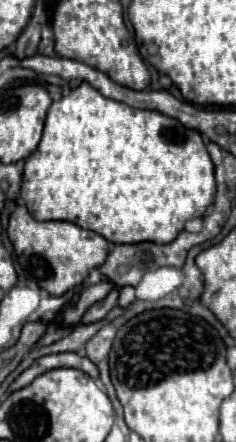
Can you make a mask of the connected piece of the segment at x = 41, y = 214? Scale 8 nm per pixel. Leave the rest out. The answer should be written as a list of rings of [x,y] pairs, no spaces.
[[[81,84],[79,88],[71,90],[65,98],[51,104],[45,120],[43,138],[37,146],[37,150],[25,160],[25,172],[23,172],[23,184],[21,184],[21,198],[27,204],[27,210],[35,220],[65,220],[73,222],[79,228],[93,230],[101,234],[107,242],[113,244],[137,244],[137,242],[155,242],[155,244],[169,244],[177,238],[177,234],[183,230],[185,222],[197,216],[203,216],[207,206],[213,202],[215,196],[215,176],[213,176],[213,162],[209,158],[209,152],[199,136],[197,130],[189,130],[183,124],[179,124],[175,118],[163,116],[161,112],[151,110],[139,110],[131,108],[123,102],[105,98],[101,92],[91,88],[91,84]]]

